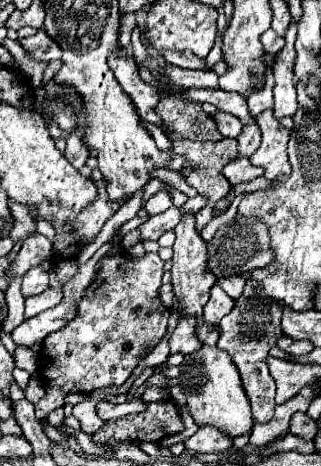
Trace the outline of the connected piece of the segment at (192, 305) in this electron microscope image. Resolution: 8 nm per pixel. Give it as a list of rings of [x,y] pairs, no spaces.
[[[184,214],[174,228],[176,242],[174,242],[174,258],[172,258],[172,286],[176,294],[176,304],[172,308],[180,310],[182,316],[198,316],[198,336],[204,344],[214,346],[218,340],[218,328],[216,326],[206,326],[202,320],[202,308],[210,298],[210,288],[216,284],[214,276],[206,272],[206,242],[200,238],[196,224],[194,224],[194,214]]]

